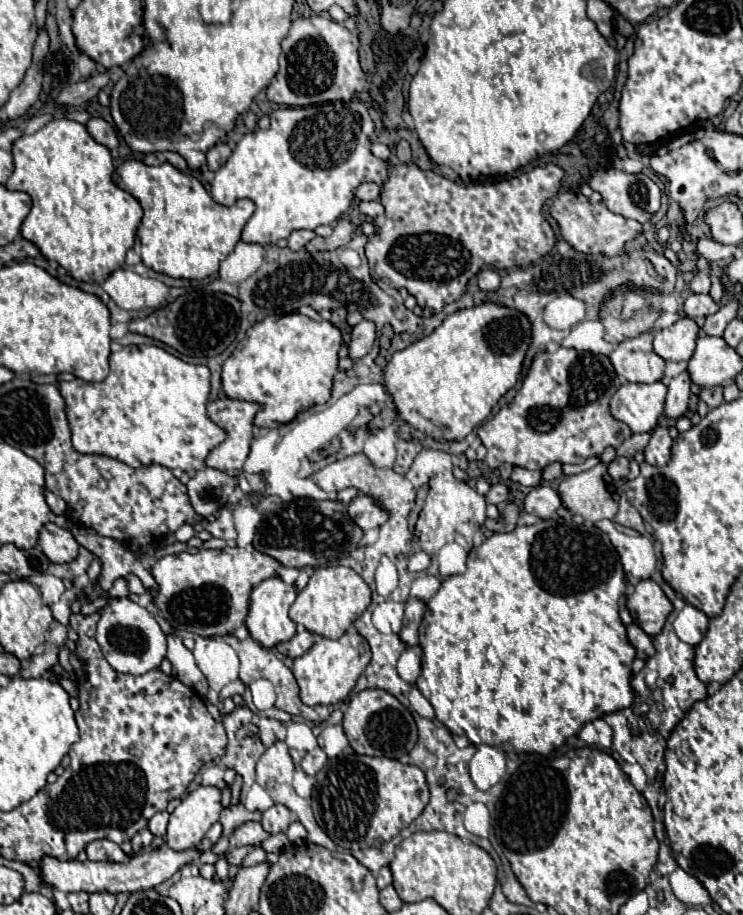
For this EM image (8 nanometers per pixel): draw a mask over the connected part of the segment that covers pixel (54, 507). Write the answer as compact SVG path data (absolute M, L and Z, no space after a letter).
M47 491L45 493L45 499L47 499L47 505L49 505L49 509L55 513L55 515L63 515L65 513L65 501L61 499L61 497L57 497L57 495L53 495L51 491Z

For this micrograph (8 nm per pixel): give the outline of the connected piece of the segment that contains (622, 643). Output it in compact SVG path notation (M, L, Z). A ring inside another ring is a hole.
M541 521L541 523L537 523L537 525L521 525L521 527L515 527L511 533L493 533L489 539L485 539L479 547L475 547L475 549L469 553L467 571L465 571L463 575L443 579L439 591L437 591L437 593L431 597L431 601L427 603L427 611L425 611L425 617L423 617L421 627L419 627L419 635L421 635L421 637L419 637L419 647L421 647L421 651L423 651L423 655L421 655L421 677L417 679L415 685L417 685L417 689L425 695L425 699L433 705L437 719L439 719L453 735L467 737L471 743L487 743L487 745L493 745L493 747L503 747L503 745L507 745L507 747L513 747L517 753L543 753L543 755L547 755L547 753L551 753L555 747L563 745L567 737L577 735L577 731L579 731L585 723L589 723L589 721L593 721L593 719L599 719L599 717L603 717L603 715L607 715L607 713L625 709L625 707L629 707L629 705L633 703L633 689L631 689L629 681L631 681L631 663L633 663L633 659L635 659L635 647L629 643L629 639L627 639L627 635L625 635L625 629L623 629L623 623L621 623L621 619L619 619L619 601L621 601L623 593L625 593L625 573L623 573L619 555L617 555L615 547L611 545L609 537L607 537L603 531L599 531L595 525L589 525L589 527L585 527L585 525L581 525L581 527L571 527L571 525L563 525L563 523Z

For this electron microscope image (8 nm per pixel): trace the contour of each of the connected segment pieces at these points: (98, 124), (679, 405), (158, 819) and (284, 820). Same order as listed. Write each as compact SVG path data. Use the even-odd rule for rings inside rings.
M91 119L87 123L89 133L93 135L93 139L101 145L107 145L109 149L117 149L119 147L119 135L115 131L115 127L111 123L107 123L105 119Z
M683 371L681 375L673 377L669 383L669 391L667 391L667 399L665 399L665 411L663 415L667 419L679 419L685 411L687 411L687 403L689 403L689 387L691 387L691 379L689 373Z
M167 811L155 813L155 815L149 819L149 831L151 831L153 835L163 837L163 835L167 833L167 823L169 823L169 813L167 813Z
M273 805L271 809L263 811L263 819L261 825L267 833L279 833L279 831L287 831L287 827L295 821L295 815L285 807L285 805Z

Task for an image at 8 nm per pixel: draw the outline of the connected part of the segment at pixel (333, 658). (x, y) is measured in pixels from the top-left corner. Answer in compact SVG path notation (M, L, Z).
M347 631L339 639L319 637L315 645L301 657L293 661L293 675L301 687L301 701L305 705L335 705L341 703L349 691L355 687L359 675L371 661L371 649L363 635L357 631Z

